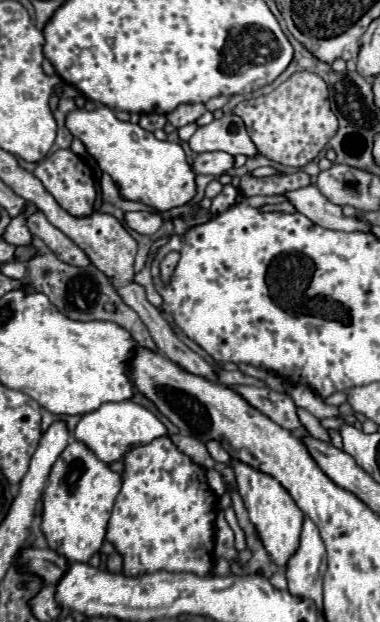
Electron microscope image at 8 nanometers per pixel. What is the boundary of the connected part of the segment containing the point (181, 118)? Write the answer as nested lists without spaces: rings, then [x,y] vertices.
[[[181,104],[179,108],[175,108],[171,114],[167,114],[167,120],[175,126],[175,128],[181,128],[185,124],[191,124],[191,122],[197,122],[197,118],[201,114],[205,114],[207,108],[203,104]]]

